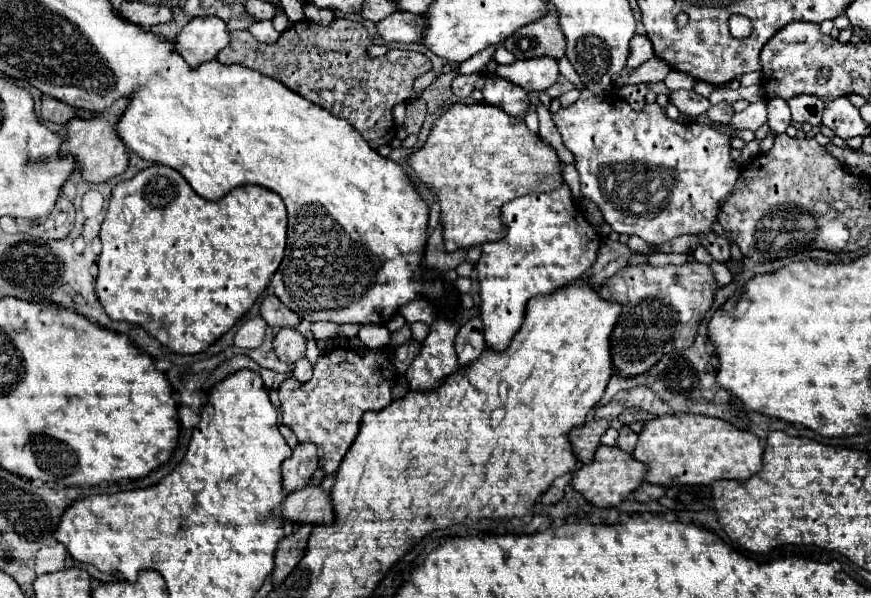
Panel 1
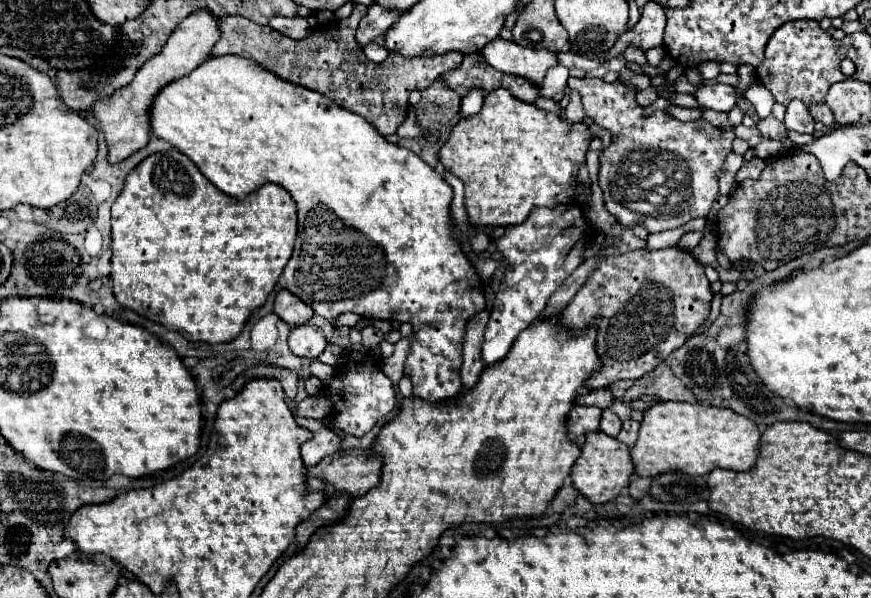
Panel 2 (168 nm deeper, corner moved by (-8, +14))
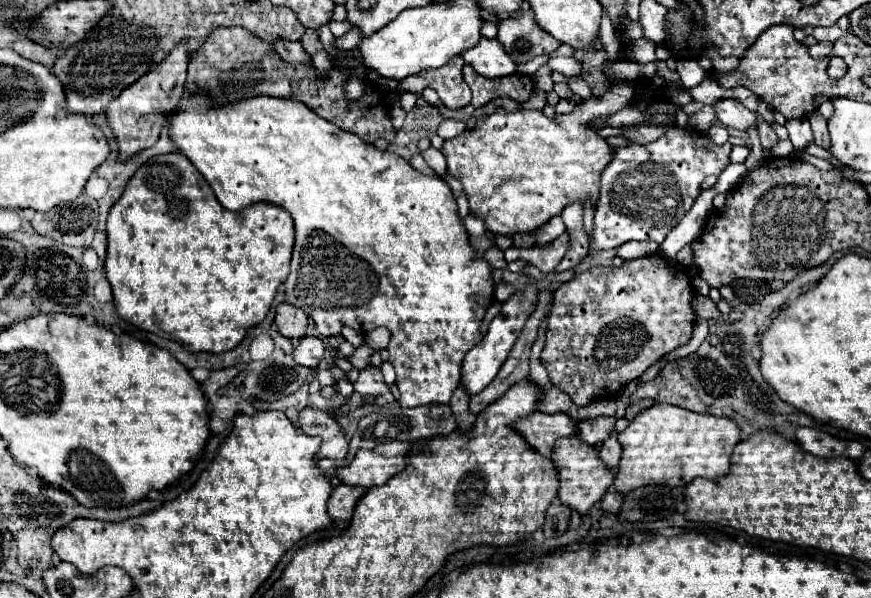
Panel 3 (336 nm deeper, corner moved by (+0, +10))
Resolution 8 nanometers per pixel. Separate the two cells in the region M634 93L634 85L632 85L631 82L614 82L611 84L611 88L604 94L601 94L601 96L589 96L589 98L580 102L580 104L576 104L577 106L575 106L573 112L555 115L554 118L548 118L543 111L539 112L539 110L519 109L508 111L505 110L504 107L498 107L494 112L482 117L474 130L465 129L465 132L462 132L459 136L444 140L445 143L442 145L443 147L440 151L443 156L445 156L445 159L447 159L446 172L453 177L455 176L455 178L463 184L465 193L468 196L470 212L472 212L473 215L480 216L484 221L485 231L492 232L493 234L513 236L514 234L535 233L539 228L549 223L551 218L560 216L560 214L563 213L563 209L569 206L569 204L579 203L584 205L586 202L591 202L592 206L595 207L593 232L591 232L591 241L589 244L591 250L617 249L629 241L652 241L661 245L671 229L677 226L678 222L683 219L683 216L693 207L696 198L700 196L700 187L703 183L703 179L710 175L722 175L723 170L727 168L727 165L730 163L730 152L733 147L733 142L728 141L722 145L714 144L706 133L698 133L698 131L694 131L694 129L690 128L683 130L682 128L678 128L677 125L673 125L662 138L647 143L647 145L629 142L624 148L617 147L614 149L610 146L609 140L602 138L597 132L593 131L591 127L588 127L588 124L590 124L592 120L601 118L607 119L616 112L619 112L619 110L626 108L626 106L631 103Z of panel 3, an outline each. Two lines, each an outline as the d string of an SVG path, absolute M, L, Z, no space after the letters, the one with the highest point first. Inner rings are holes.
M629 81L614 82L601 96L589 96L576 104L573 112L548 118L543 111L519 109L515 111L498 107L480 119L474 130L467 130L449 140L444 140L440 150L445 156L446 172L455 176L468 196L470 212L484 221L485 231L503 236L536 232L555 216L560 216L569 204L584 205L591 202L596 208L600 198L601 173L613 161L614 148L588 124L592 120L613 116L631 103L634 85Z
M673 125L662 138L644 144L630 143L614 149L613 161L601 173L600 198L594 210L593 232L589 247L591 250L617 249L629 241L652 241L659 245L683 216L691 210L696 198L700 196L703 179L710 175L722 175L730 163L733 142L714 144L706 133L694 129L678 128Z

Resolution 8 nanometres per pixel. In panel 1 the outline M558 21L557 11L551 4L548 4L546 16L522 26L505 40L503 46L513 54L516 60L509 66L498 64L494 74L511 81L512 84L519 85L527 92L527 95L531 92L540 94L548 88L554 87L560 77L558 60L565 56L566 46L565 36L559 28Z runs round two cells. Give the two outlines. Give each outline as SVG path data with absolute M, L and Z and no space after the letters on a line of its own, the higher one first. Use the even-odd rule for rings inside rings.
M548 4L546 16L519 28L505 40L503 46L515 59L547 56L558 61L565 56L566 46L558 21L557 11Z
M547 56L516 59L509 66L498 64L494 72L495 75L511 81L512 84L519 85L527 95L531 92L540 94L554 87L560 77L559 73L558 61Z

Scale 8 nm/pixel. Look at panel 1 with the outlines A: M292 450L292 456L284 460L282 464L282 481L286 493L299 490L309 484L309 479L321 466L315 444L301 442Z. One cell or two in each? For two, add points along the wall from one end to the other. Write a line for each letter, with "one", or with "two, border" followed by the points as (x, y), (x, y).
A: one

